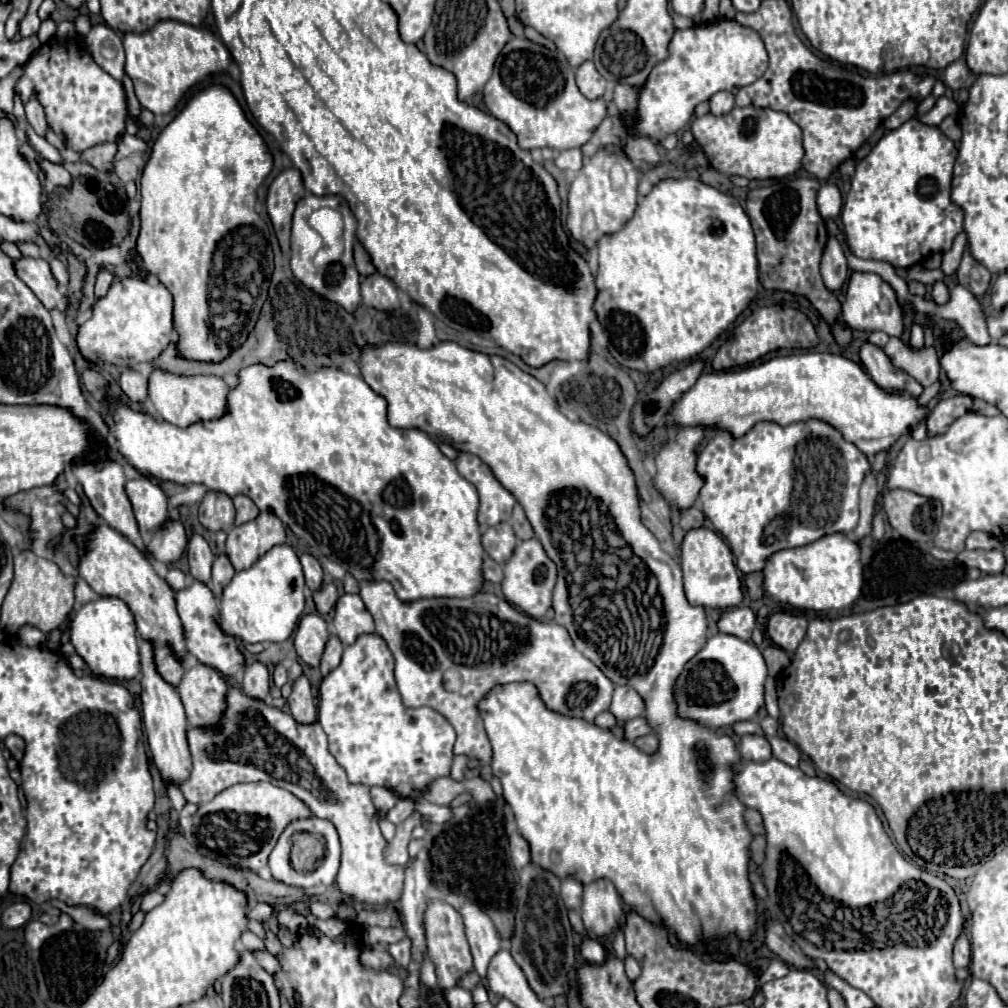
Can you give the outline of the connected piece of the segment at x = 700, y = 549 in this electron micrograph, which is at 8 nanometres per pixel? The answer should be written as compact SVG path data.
M708 527L690 529L682 541L682 571L684 571L684 591L692 605L724 609L736 607L742 601L742 581L734 567L734 557L730 547Z

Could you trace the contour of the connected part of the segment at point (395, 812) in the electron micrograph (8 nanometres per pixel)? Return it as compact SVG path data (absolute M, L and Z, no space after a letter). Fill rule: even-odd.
M400 797L398 803L388 811L388 819L390 819L394 825L400 825L406 817L412 815L412 811L414 811L414 801Z

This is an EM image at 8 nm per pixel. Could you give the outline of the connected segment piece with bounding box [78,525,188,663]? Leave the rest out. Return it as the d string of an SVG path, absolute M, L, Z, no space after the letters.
M100 525L94 533L84 537L84 549L86 553L80 559L78 575L98 593L108 597L118 597L126 601L130 607L136 625L138 635L146 641L156 645L170 645L176 659L186 663L188 649L184 647L184 627L180 623L180 617L176 613L176 601L174 591L168 587L168 583L154 571L152 561L124 535L114 531L110 525Z

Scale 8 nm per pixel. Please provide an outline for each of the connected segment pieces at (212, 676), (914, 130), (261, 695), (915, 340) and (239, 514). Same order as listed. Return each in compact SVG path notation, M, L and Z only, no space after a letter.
M202 663L188 669L178 685L178 693L190 727L208 727L212 723L212 729L216 729L220 711L224 711L226 691L228 683L216 669Z
M910 119L898 129L884 135L874 149L856 163L856 173L852 177L852 189L840 211L842 227L850 251L862 259L888 261L894 267L912 267L924 261L934 251L948 251L954 237L962 231L964 213L956 203L952 203L952 167L956 161L954 143L938 129Z
M256 661L244 669L242 679L242 691L246 695L252 695L252 699L268 699L270 689L270 673L264 663Z
M912 325L912 331L910 331L910 349L914 351L920 351L924 347L924 331L920 325Z
M236 495L232 501L234 501L234 507L236 507L236 525L248 523L248 521L252 521L252 519L258 517L260 509L246 495Z

